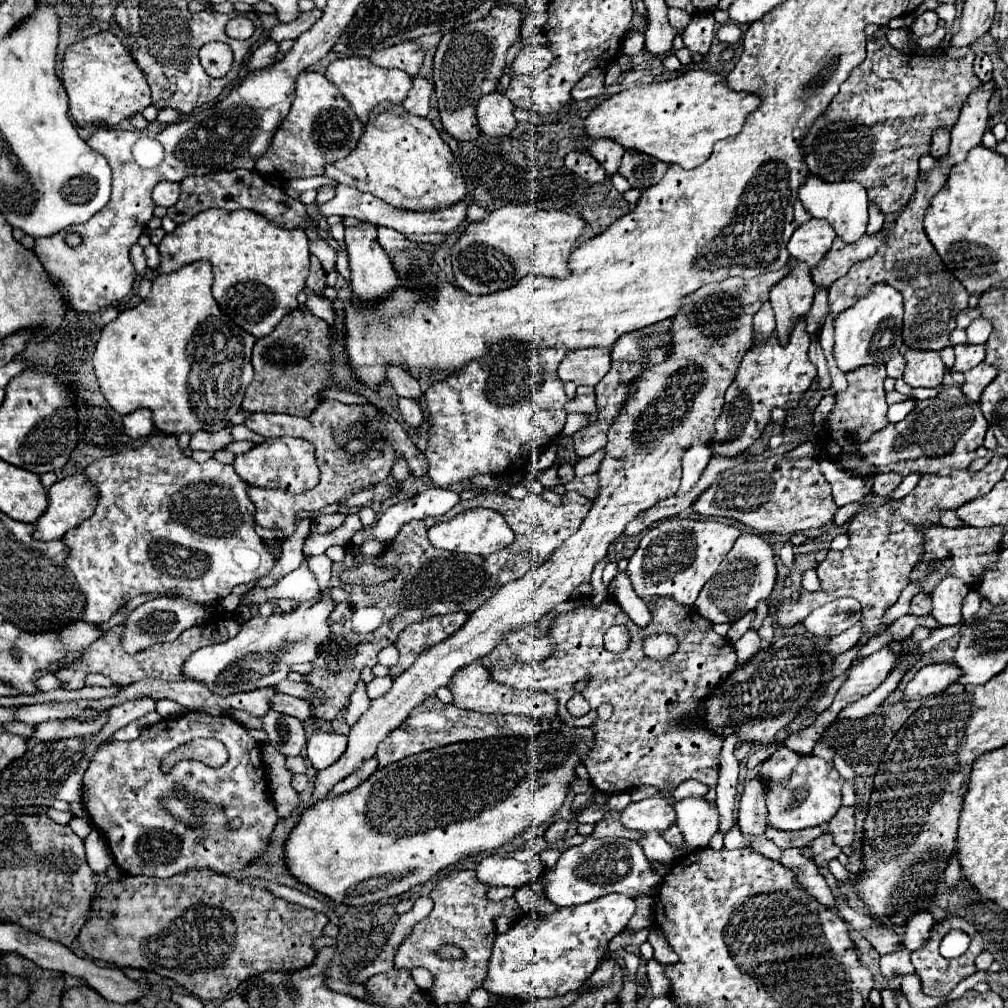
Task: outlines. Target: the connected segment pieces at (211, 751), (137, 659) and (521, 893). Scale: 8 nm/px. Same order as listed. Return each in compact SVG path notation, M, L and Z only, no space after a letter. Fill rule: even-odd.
M194 738L188 744L184 744L179 748L170 752L162 759L162 768L164 772L168 772L172 768L172 759L192 758L192 760L200 760L208 766L222 766L228 760L228 752L224 748L222 742L212 740L212 738Z
M214 614L212 620L204 622L204 626L192 626L190 630L184 630L184 634L180 634L180 638L176 638L176 642L156 644L156 646L144 648L136 654L128 654L120 642L120 638L124 636L124 626L118 624L112 630L108 630L98 642L94 642L84 652L84 656L74 662L74 666L70 666L68 670L60 670L56 676L64 682L66 688L82 688L84 678L90 672L102 672L104 676L110 676L116 684L122 684L122 686L138 682L140 678L160 678L160 680L168 680L168 682L170 680L186 680L182 666L194 650L210 646L210 644L226 642L226 640L234 638L238 632L240 632L240 624L234 614Z
M530 884L520 886L516 890L514 898L516 898L516 902L522 906L522 910L526 914L554 914L554 910L560 910L560 906L550 902L546 896L536 894Z

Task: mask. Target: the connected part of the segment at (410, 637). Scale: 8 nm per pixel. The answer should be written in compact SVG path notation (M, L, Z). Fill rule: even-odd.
M454 612L454 614L444 614L444 616L432 616L424 618L420 622L414 622L412 626L406 626L398 640L396 648L400 652L400 662L390 668L390 678L400 676L412 662L430 646L444 642L448 636L452 636L456 630L464 626L464 622L470 616L464 612Z

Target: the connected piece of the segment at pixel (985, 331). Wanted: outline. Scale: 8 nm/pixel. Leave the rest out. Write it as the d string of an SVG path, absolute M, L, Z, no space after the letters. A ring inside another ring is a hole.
M984 318L974 320L974 322L966 328L968 344L986 344L990 332L992 332L992 324L990 324L988 320L984 320Z

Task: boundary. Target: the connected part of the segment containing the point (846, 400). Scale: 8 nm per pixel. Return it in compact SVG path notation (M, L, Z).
M872 364L872 366L860 366L860 370L852 370L852 374L846 374L848 388L844 392L836 392L836 406L828 414L828 418L822 424L822 430L818 432L818 448L824 448L824 454L834 460L836 464L854 458L854 448L860 446L860 442L866 442L874 432L888 426L886 410L888 404L884 400L884 380L886 370L884 364Z

